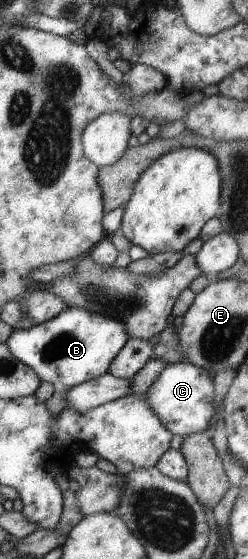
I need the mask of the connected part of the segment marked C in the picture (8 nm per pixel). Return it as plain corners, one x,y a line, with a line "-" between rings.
188,362
168,363
145,393
151,411
159,418
159,421
162,421
163,427
166,427
172,434
186,437
189,434
199,433
208,429
208,420
214,414
212,384
212,376
195,364

